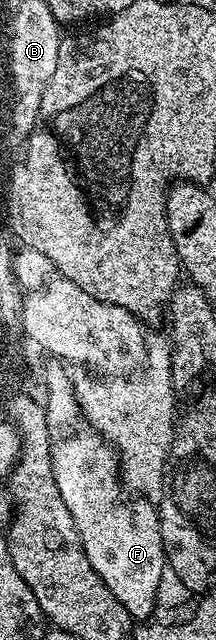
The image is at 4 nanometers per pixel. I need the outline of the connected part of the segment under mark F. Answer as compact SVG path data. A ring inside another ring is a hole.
M49 369L45 373L45 389L43 404L53 440L55 483L63 503L67 503L67 511L71 511L71 519L75 519L83 551L87 551L95 575L127 607L134 622L148 622L153 609L158 608L156 591L167 566L158 510L149 499L125 501L117 450L96 429L87 427L71 377L69 381L63 370Z

